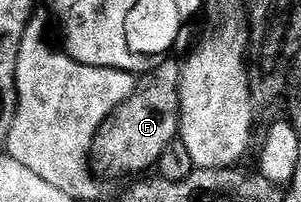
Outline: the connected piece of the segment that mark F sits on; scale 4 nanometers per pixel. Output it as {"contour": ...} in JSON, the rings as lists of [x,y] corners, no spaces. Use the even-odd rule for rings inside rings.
{"contour":[[[171,58],[163,59],[155,63],[151,72],[145,73],[137,81],[134,93],[132,93],[109,118],[103,122],[98,137],[94,139],[93,159],[102,168],[111,168],[114,172],[138,172],[141,168],[153,169],[158,159],[168,150],[170,144],[179,139],[178,119],[180,118],[180,78],[182,69],[179,61]]]}

